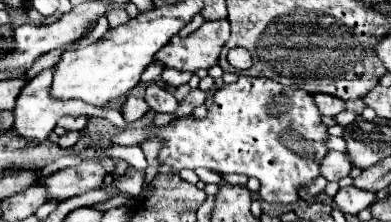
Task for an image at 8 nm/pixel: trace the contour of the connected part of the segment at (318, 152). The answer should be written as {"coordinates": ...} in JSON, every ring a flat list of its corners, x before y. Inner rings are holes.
{"coordinates":[[240,76,238,82,234,82,234,84,224,84,220,90,216,90,214,102,216,102,216,106,212,106,212,108,208,110,208,116,206,116,204,120,200,120,200,122,196,122,196,120,188,122,188,116,186,116,186,118,178,118,176,124,172,124,172,126,156,128,156,126,150,124,150,128,154,128,154,132,156,132,156,136,162,138,162,150,160,150,160,154,158,154,160,162,172,166,174,170,182,170,182,168,192,168,192,170,194,170,194,168,202,166,202,168,214,170,214,172,218,172,218,174,228,174,228,172,246,174,246,176,252,176,252,178,258,178,258,180,260,180,260,192,258,192,258,194,260,194,260,200,264,200,264,202,268,202,268,204,280,204,280,206,288,206,288,204,298,202,298,200,300,200,300,188,304,188,306,184,314,182,314,180,320,176,320,162,322,162,322,156,326,156,326,152,328,152,328,146,326,146,326,140,330,138,330,136,328,136,328,126,322,122,322,114,318,114,318,106,314,104,314,96,308,94,308,92,302,92,302,90,298,90,298,88,296,88,296,90,288,90,286,86,282,86,280,82,270,80,270,78]]}

